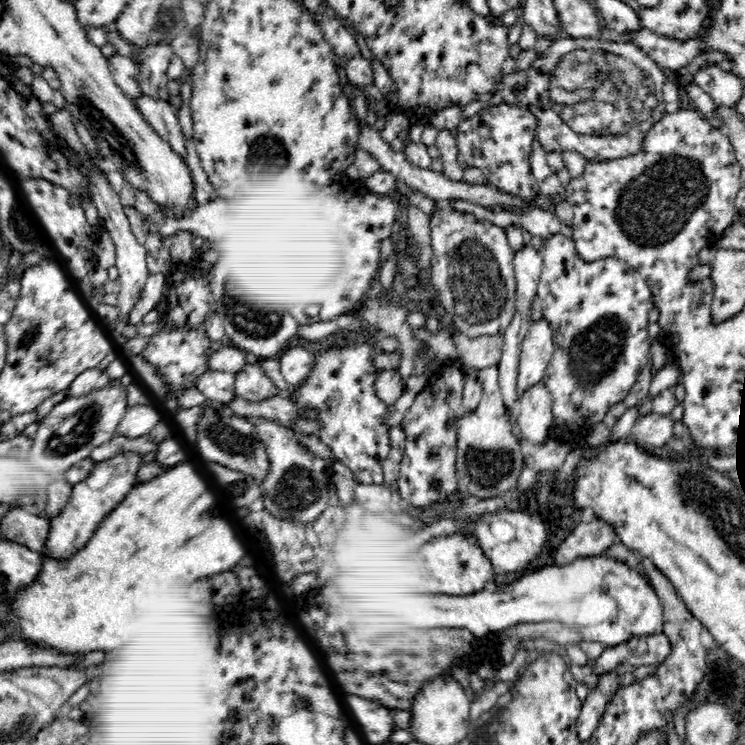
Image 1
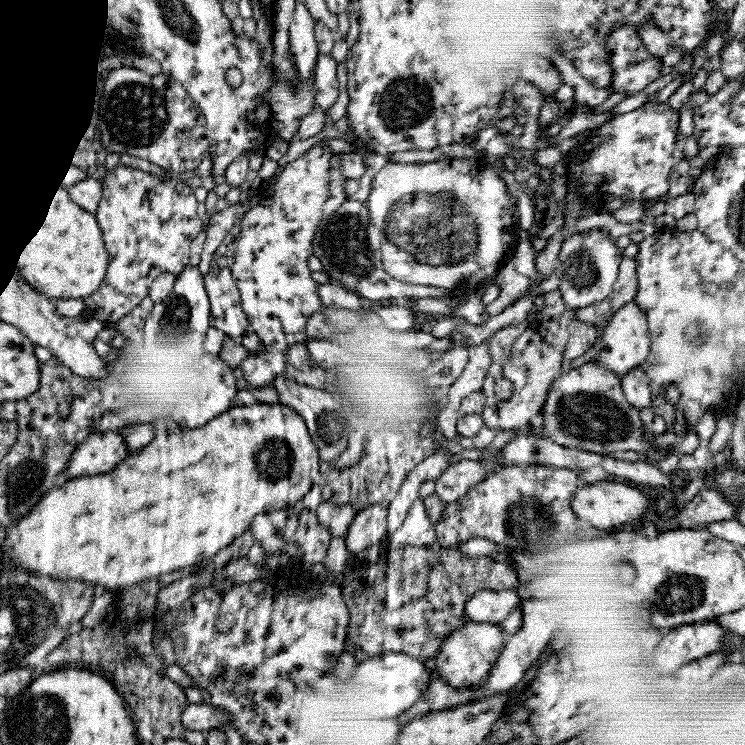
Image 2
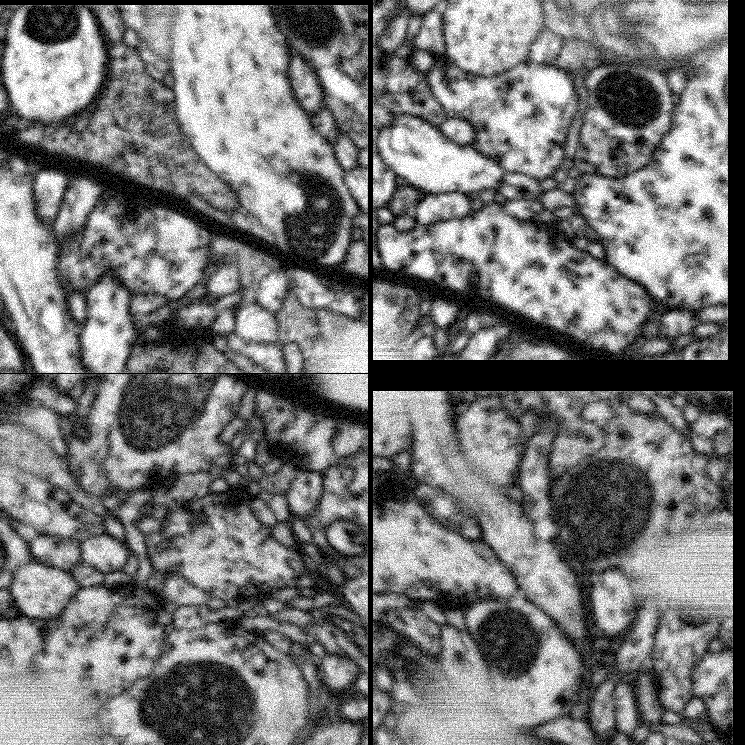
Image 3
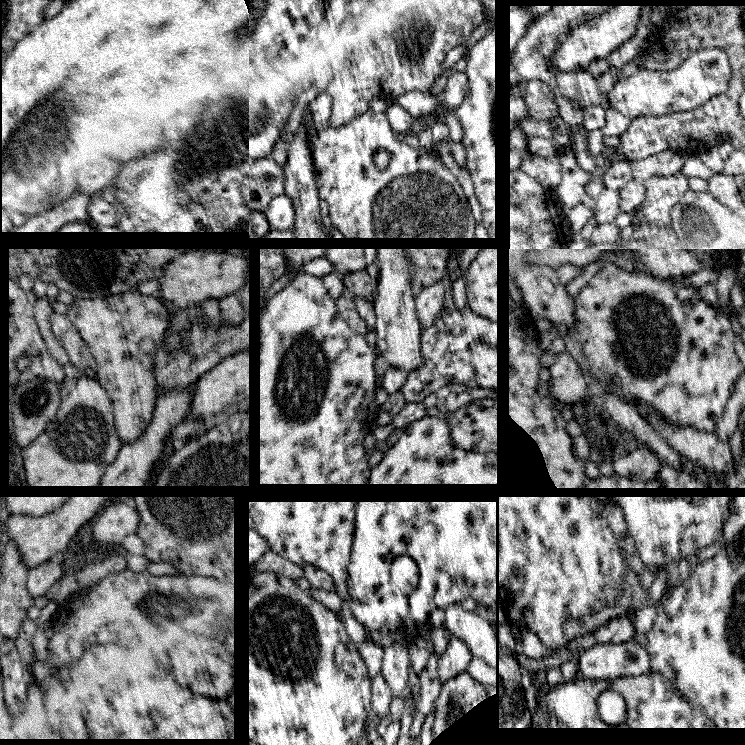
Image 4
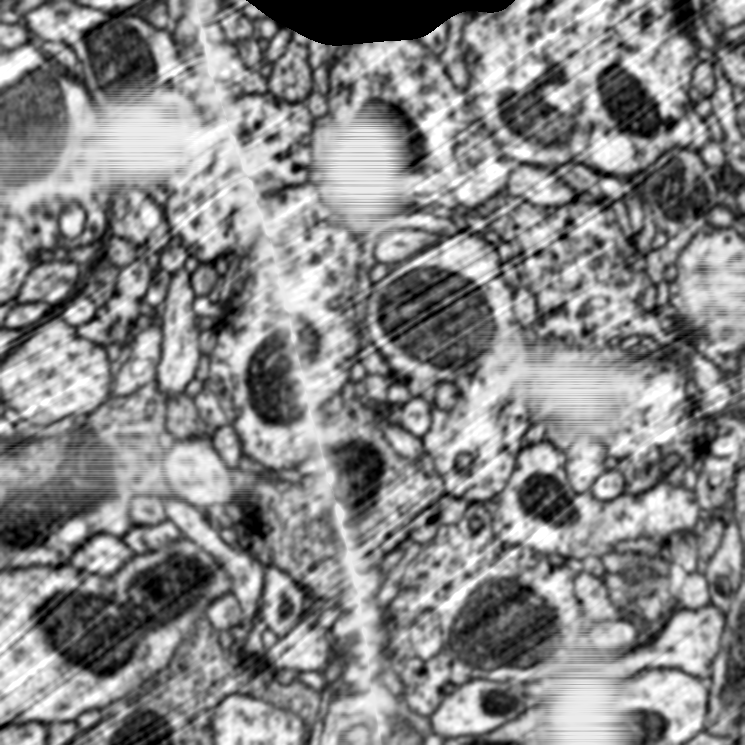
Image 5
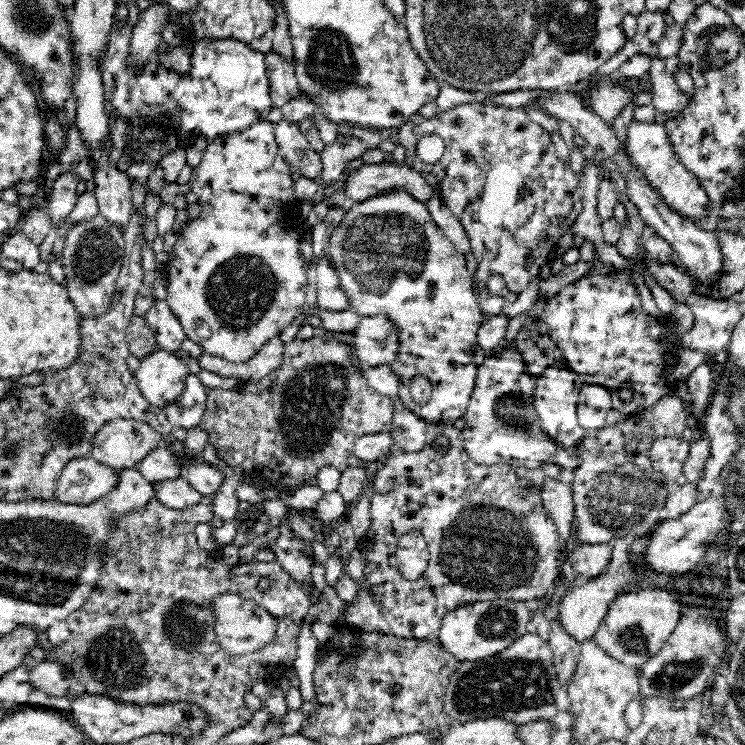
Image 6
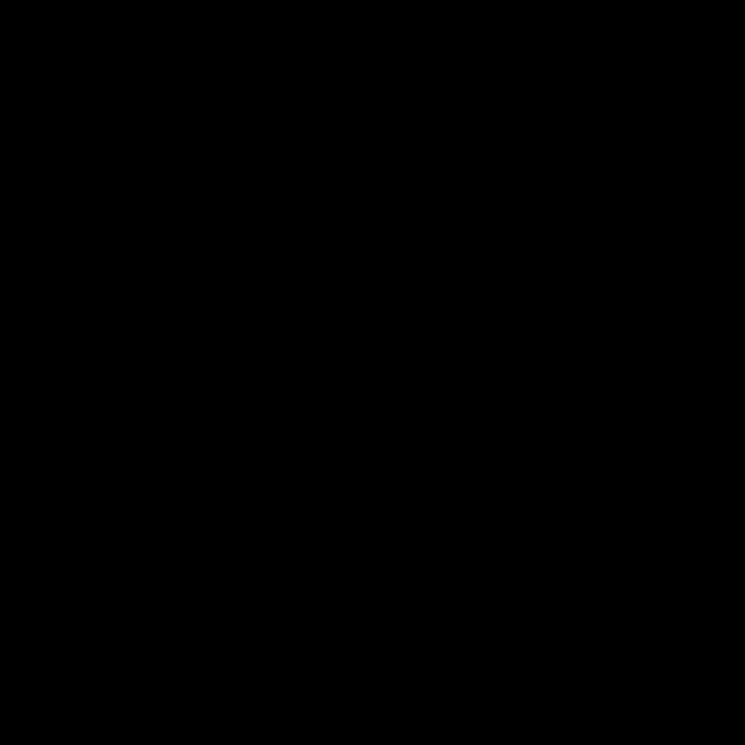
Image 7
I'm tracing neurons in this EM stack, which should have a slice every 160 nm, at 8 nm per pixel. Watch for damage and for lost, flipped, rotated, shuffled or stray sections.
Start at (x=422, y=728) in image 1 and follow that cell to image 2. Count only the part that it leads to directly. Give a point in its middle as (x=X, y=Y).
(x=467, y=656)

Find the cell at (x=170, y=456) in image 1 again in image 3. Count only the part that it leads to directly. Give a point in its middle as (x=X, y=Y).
(x=519, y=282)

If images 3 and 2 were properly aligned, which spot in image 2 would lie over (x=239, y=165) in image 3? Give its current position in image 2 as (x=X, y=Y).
(x=191, y=527)

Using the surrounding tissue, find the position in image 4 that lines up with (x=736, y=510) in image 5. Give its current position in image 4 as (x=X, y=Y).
(x=5, y=678)

